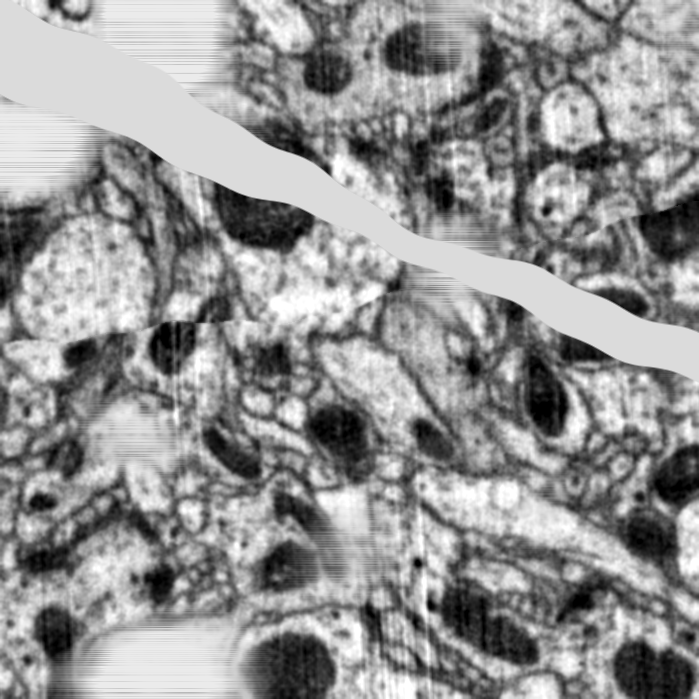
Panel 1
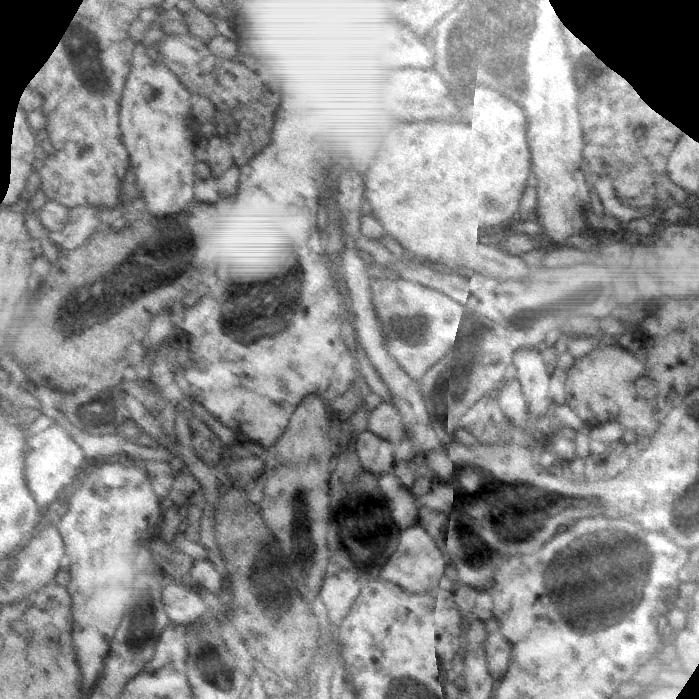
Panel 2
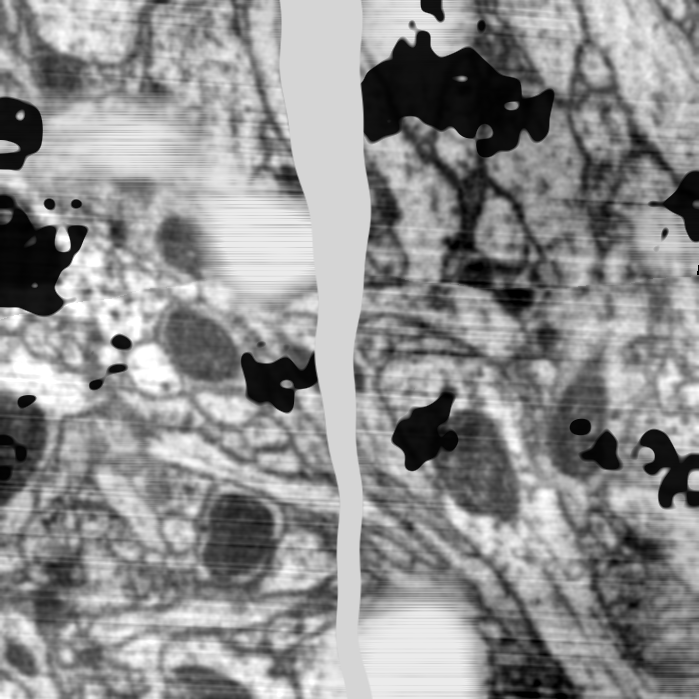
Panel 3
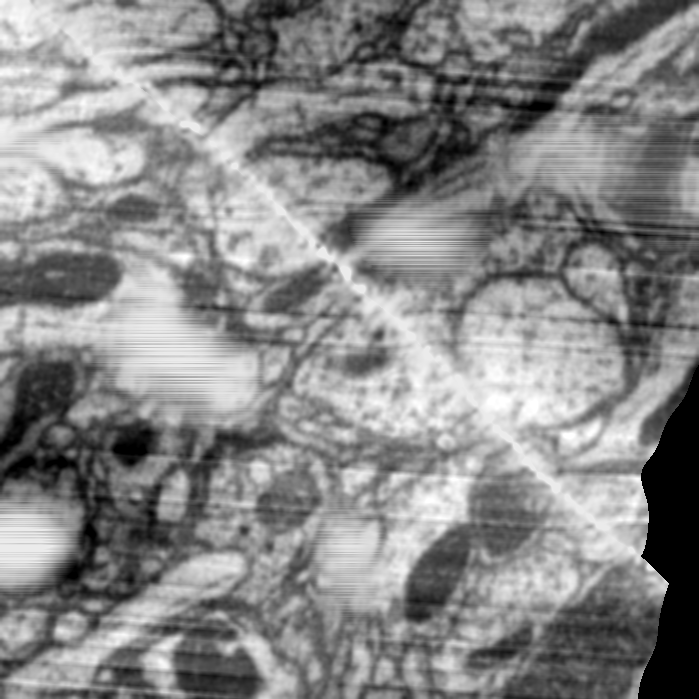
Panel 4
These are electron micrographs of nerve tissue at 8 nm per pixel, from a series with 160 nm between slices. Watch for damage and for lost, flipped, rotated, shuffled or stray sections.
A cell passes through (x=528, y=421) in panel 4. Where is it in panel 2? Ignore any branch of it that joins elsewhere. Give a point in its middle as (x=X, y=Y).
(x=448, y=193)

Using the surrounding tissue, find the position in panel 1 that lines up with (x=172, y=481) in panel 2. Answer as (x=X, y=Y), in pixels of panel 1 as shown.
(x=484, y=228)

